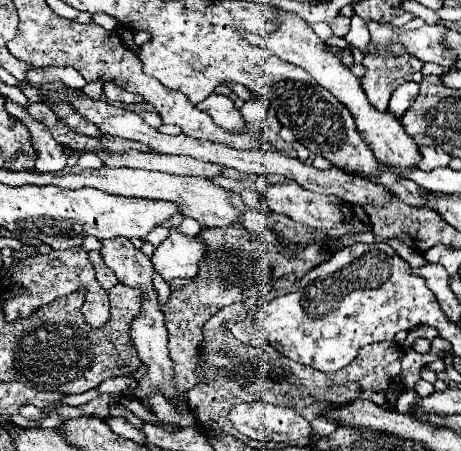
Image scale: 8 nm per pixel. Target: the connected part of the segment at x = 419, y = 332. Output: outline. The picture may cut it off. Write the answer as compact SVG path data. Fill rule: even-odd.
M419 326L419 328L413 328L413 330L409 330L407 340L403 342L403 348L405 348L405 350L409 350L417 338L433 340L433 338L437 338L437 336L439 336L439 332L437 332L435 328L431 328L431 326Z

